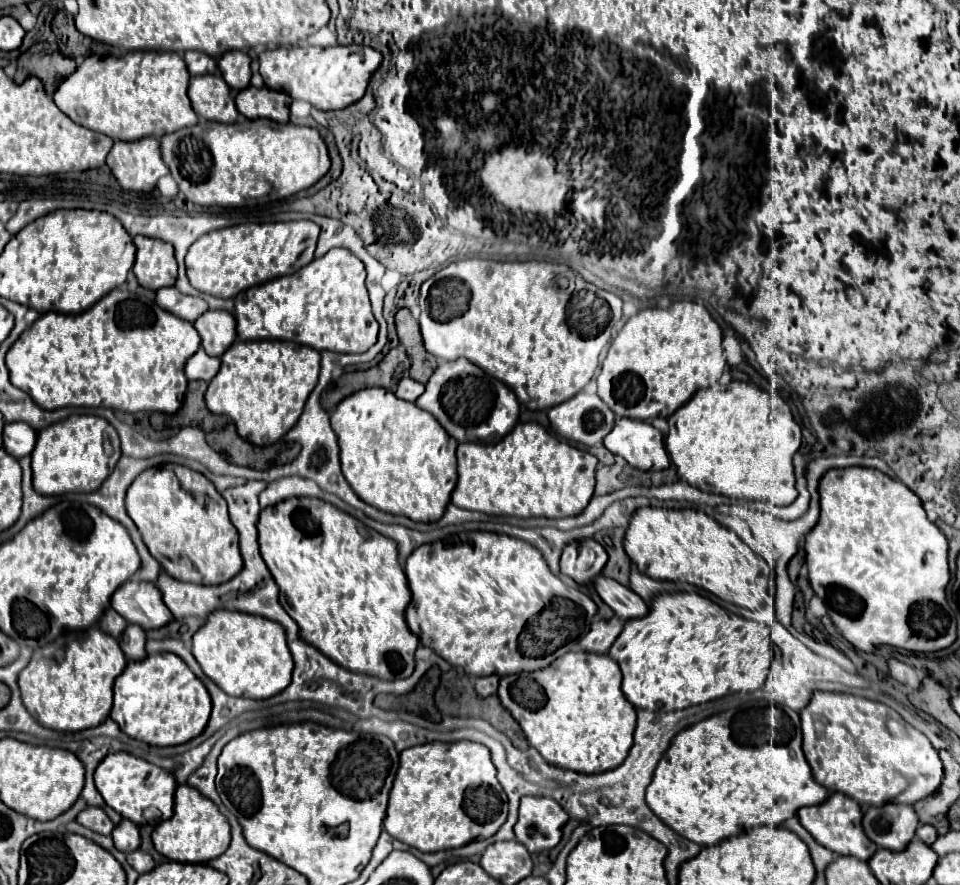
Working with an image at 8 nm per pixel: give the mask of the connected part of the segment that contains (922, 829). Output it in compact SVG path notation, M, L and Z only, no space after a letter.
M929 824L919 826L919 828L917 828L917 838L923 840L927 846L931 846L931 844L937 840L937 830L935 830L933 826L929 826Z

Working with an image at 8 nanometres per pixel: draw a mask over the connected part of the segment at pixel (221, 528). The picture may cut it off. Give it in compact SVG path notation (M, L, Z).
M179 464L147 468L129 486L125 504L151 556L171 578L217 586L241 572L239 534L231 524L227 502L203 474Z

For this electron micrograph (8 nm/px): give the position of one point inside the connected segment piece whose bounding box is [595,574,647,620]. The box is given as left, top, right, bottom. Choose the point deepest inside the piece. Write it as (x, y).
(619, 598)

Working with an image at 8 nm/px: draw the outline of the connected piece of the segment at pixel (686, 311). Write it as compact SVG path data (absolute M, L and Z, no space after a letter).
M675 302L665 310L647 308L637 312L625 322L613 340L609 354L603 362L601 374L597 376L599 398L617 414L635 420L653 420L657 416L669 418L677 408L681 408L697 390L717 384L721 378L727 358L721 348L723 332L719 324L711 318L705 306L695 302Z

